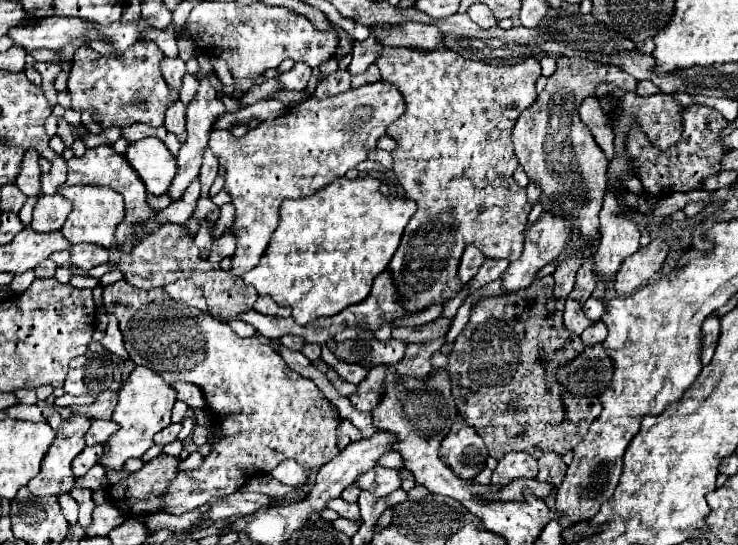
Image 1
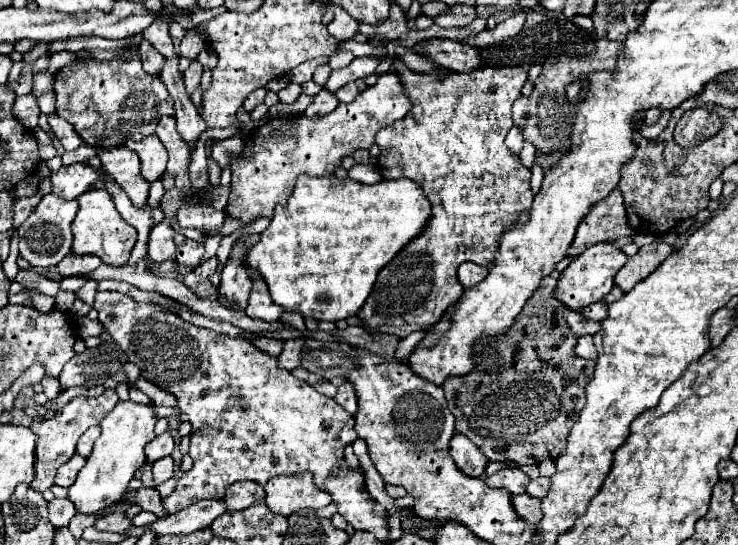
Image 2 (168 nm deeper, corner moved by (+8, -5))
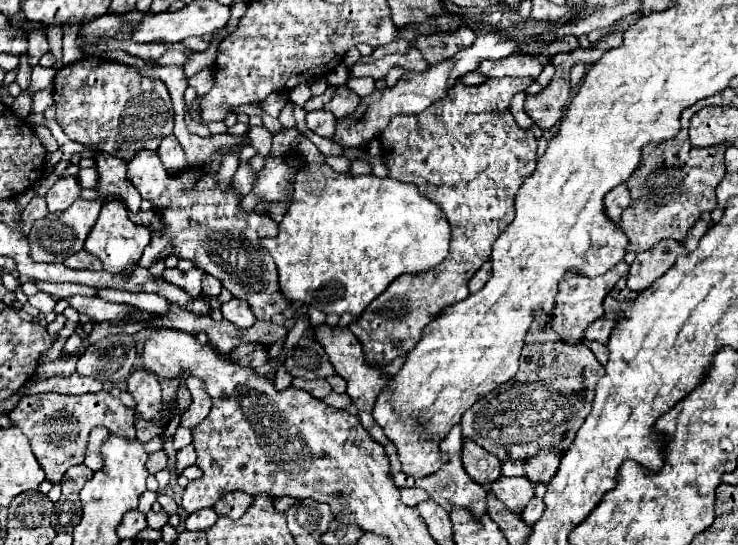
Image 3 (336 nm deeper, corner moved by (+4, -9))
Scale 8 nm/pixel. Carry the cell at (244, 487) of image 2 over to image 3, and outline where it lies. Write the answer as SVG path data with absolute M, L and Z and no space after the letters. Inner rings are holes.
M232 491L232 493L224 495L224 497L214 505L214 509L216 509L216 513L218 513L220 517L240 519L240 517L246 513L246 509L252 505L252 499L254 499L254 497L248 495L248 493Z

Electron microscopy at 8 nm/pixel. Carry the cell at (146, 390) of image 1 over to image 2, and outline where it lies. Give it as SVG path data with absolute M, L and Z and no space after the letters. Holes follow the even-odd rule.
M118 401L116 407L98 423L102 429L100 439L96 439L92 455L88 457L84 469L78 473L76 483L68 489L68 497L78 513L102 517L104 509L122 503L128 493L128 483L134 473L146 463L144 445L150 443L154 435L154 407L140 405L134 401Z

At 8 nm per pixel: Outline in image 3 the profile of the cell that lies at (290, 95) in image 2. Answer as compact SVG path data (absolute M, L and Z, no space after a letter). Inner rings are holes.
M288 101L288 103L286 103L286 107L282 109L280 117L278 117L278 121L282 123L282 127L286 127L286 129L296 125L296 121L294 121L294 107L296 107L296 105L294 105L292 101Z

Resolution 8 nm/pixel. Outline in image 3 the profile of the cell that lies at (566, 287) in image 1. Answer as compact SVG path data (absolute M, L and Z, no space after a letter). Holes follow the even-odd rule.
M618 185L614 187L606 197L604 197L604 213L606 217L620 227L622 223L622 211L630 205L630 193L626 189L626 185Z

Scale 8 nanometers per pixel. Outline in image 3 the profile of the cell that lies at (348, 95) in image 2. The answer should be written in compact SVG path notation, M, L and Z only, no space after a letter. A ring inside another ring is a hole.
M340 87L340 89L336 91L336 95L332 97L332 101L324 105L324 109L332 111L332 113L340 119L340 117L352 113L352 109L356 109L358 101L360 101L360 97L358 97L352 89L348 89L348 87Z

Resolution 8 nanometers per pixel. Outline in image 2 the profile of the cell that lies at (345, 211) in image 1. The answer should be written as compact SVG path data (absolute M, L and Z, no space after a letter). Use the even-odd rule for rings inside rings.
M302 173L302 177L296 179L288 205L276 207L270 227L248 253L248 269L264 277L272 301L286 311L298 309L304 317L316 321L348 319L364 305L380 269L384 269L408 241L424 231L428 217L432 217L432 205L420 185L410 179L384 179L374 185L364 185L350 177L308 177Z

